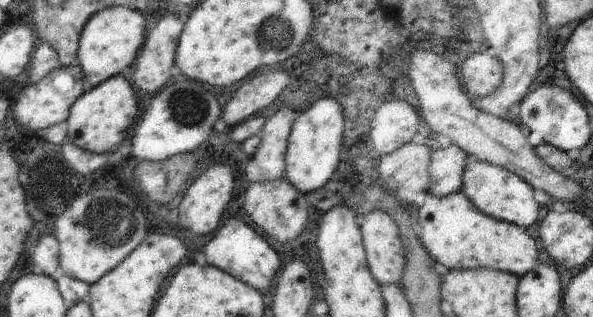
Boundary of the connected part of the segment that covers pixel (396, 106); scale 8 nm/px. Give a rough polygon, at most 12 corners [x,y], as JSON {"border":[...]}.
{"border":[[403,99],[382,103],[368,135],[376,155],[411,142],[420,117]]}

